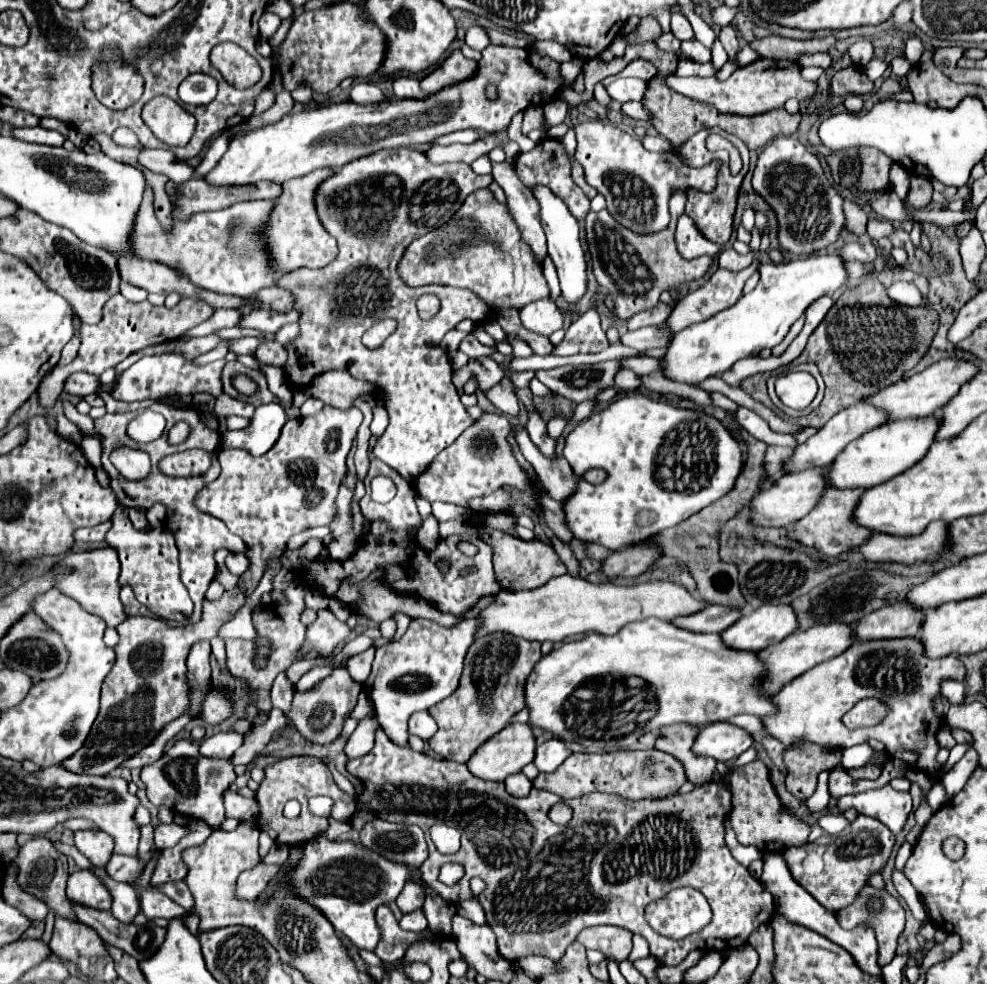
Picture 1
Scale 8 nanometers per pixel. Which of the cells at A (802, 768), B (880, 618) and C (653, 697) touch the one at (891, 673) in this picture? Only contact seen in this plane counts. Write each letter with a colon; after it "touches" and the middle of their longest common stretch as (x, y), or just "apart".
A: touches (815, 744)
B: touches (886, 638)
C: touches (776, 708)

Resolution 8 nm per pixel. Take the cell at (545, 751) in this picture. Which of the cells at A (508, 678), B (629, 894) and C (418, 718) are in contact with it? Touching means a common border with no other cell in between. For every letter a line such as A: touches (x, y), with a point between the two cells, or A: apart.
A: apart
B: apart
C: apart

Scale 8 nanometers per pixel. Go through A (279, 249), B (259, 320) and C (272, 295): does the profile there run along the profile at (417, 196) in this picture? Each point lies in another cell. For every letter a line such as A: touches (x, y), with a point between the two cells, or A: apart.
A: touches (323, 227)
B: touches (300, 312)
C: touches (289, 291)

